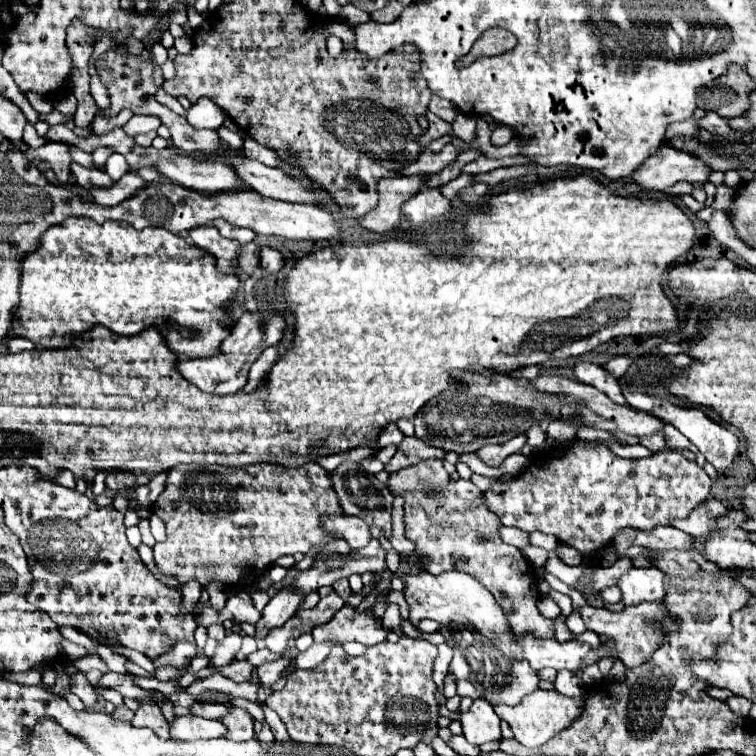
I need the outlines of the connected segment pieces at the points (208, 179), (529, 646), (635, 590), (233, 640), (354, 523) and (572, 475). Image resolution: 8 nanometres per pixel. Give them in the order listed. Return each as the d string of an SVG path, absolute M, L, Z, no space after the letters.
M177 157L173 161L159 159L155 169L173 183L199 193L227 193L241 187L241 177L223 159L195 161L191 157Z
M533 637L517 639L523 645L523 651L517 655L519 659L527 659L529 665L539 671L545 667L553 667L557 671L571 671L577 673L583 663L583 655L591 649L587 643L581 641L539 641Z
M657 567L629 569L617 583L623 593L623 603L625 605L639 605L643 601L663 599L665 597L663 579L665 579L665 573Z
M229 633L229 635L219 643L217 653L213 655L211 663L213 663L215 667L229 665L229 663L235 659L239 647L241 647L241 635L239 635L239 633Z
M331 517L323 521L323 527L339 539L345 539L351 549L363 549L371 541L371 527L359 517Z
M573 441L569 449L559 453L533 455L527 469L517 475L505 487L501 483L493 485L485 491L485 505L499 515L501 523L507 527L517 527L523 531L541 531L555 535L561 543L575 547L581 555L593 555L599 549L605 549L613 543L615 535L625 529L641 529L651 531L657 525L671 525L673 521L681 521L689 517L689 513L701 505L709 497L711 479L707 473L685 455L677 451L665 451L661 455L653 455L649 459L633 459L637 465L629 465L629 459L617 457L607 443L601 441Z

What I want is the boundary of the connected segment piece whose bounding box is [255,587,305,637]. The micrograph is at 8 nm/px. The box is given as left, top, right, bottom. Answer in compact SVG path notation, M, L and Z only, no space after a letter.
M295 587L275 591L271 601L261 611L261 619L255 625L255 629L257 629L255 637L265 637L269 629L285 625L287 619L293 617L301 609L303 601L305 601L305 595Z

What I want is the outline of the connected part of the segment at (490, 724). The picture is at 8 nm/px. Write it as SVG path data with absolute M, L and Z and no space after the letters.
M475 699L469 711L459 717L459 721L463 725L463 735L469 743L481 745L501 737L499 717L497 713L493 713L493 705L485 699Z

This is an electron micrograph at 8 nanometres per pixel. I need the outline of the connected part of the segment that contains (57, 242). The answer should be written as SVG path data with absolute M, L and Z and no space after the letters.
M69 217L69 221L65 221L65 225L53 225L53 229L47 229L43 233L41 241L39 241L39 247L33 253L29 253L29 255L25 255L21 259L21 287L19 287L21 301L13 309L13 325L11 325L11 331L13 331L15 337L25 337L25 339L33 341L35 345L41 345L41 347L47 347L47 349L55 349L55 347L59 347L59 339L65 333L85 333L85 331L89 331L95 325L103 325L103 327L111 329L117 335L137 335L143 329L147 329L149 325L157 325L155 323L155 317L161 317L163 315L165 319L169 317L169 319L177 321L181 327L187 327L187 329L193 329L195 331L195 337L191 337L191 339L185 339L185 337L167 339L167 343L169 343L171 349L175 349L181 355L187 355L185 359L191 359L191 357L211 357L211 355L215 355L219 351L219 343L225 339L225 329L229 327L229 315L223 313L223 309L225 309L225 303L229 303L235 297L237 287L239 287L237 275L221 273L217 269L215 258L211 253L201 251L197 245L189 243L187 239L183 239L179 235L169 233L167 229L147 227L147 229L137 231L131 225L125 225L125 223L119 223L119 221L97 223L97 221L89 219L89 217Z

